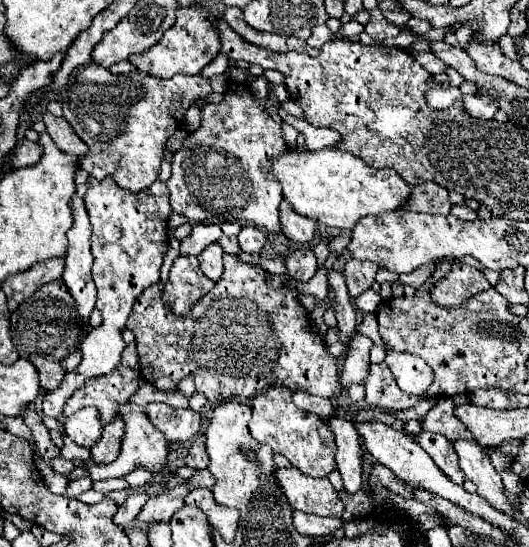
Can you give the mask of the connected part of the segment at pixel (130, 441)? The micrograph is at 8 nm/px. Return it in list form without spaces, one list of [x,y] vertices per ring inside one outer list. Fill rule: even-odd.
[[[126,404],[126,406],[120,406],[118,408],[118,414],[124,418],[126,422],[126,428],[124,428],[124,436],[122,436],[122,450],[120,450],[120,456],[112,462],[112,464],[94,464],[90,462],[88,468],[90,468],[90,478],[92,480],[108,480],[108,478],[122,478],[126,474],[130,474],[132,470],[136,468],[144,468],[148,472],[152,472],[154,476],[176,476],[174,472],[166,470],[168,468],[168,460],[166,460],[166,438],[164,434],[152,426],[152,422],[148,420],[146,412],[138,406],[132,406],[132,404]]]

